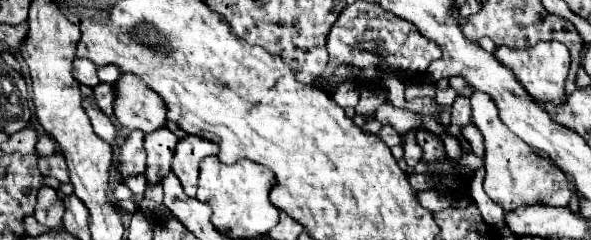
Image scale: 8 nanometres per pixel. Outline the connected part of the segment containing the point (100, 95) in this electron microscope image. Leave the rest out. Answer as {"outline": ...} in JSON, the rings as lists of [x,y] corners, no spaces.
{"outline":[[[99,83],[99,85],[93,89],[93,99],[97,101],[99,109],[101,109],[105,115],[111,115],[111,113],[113,113],[113,85],[109,85],[109,83]]]}

